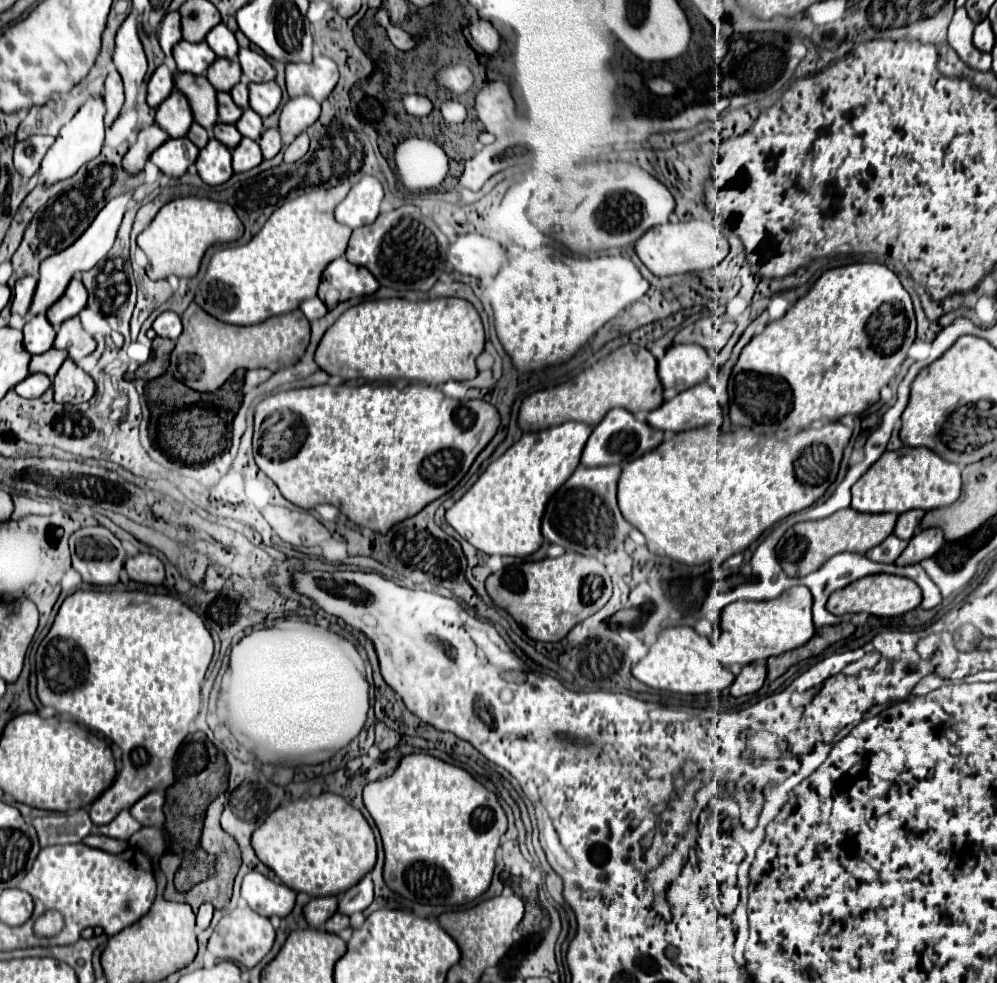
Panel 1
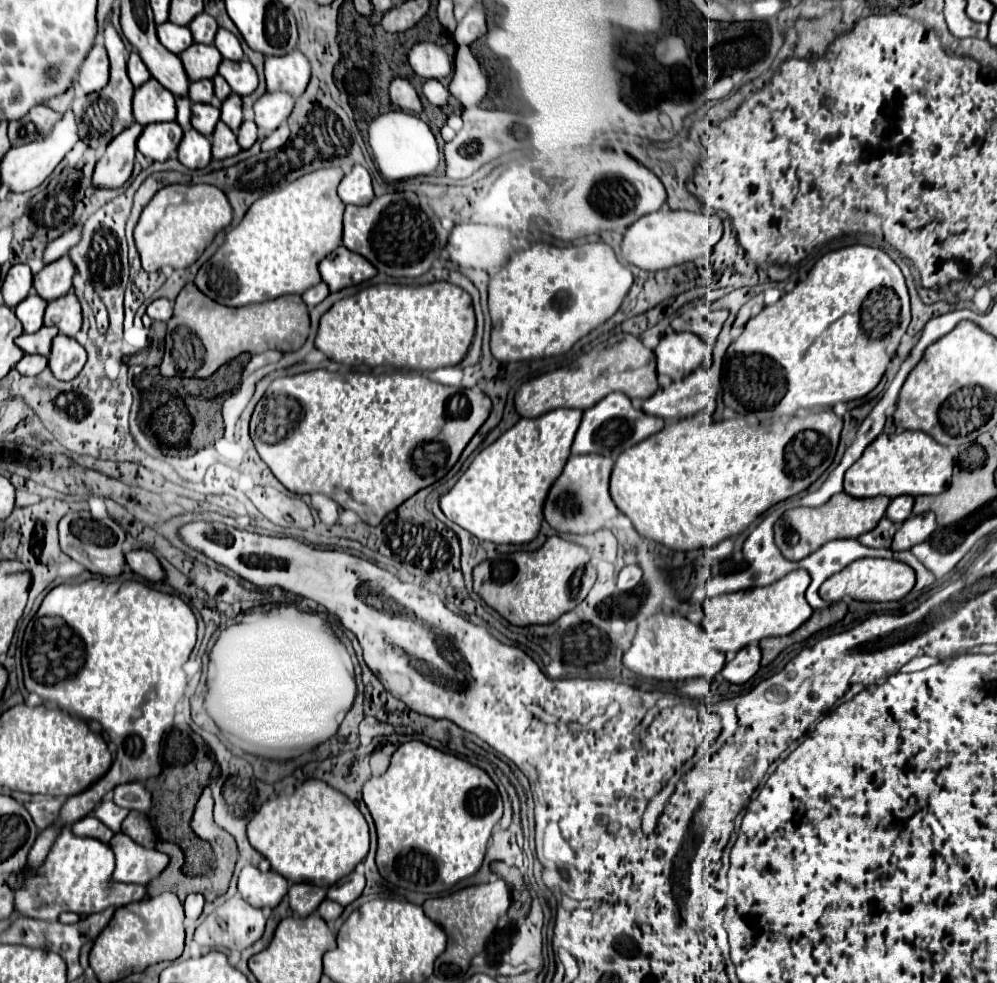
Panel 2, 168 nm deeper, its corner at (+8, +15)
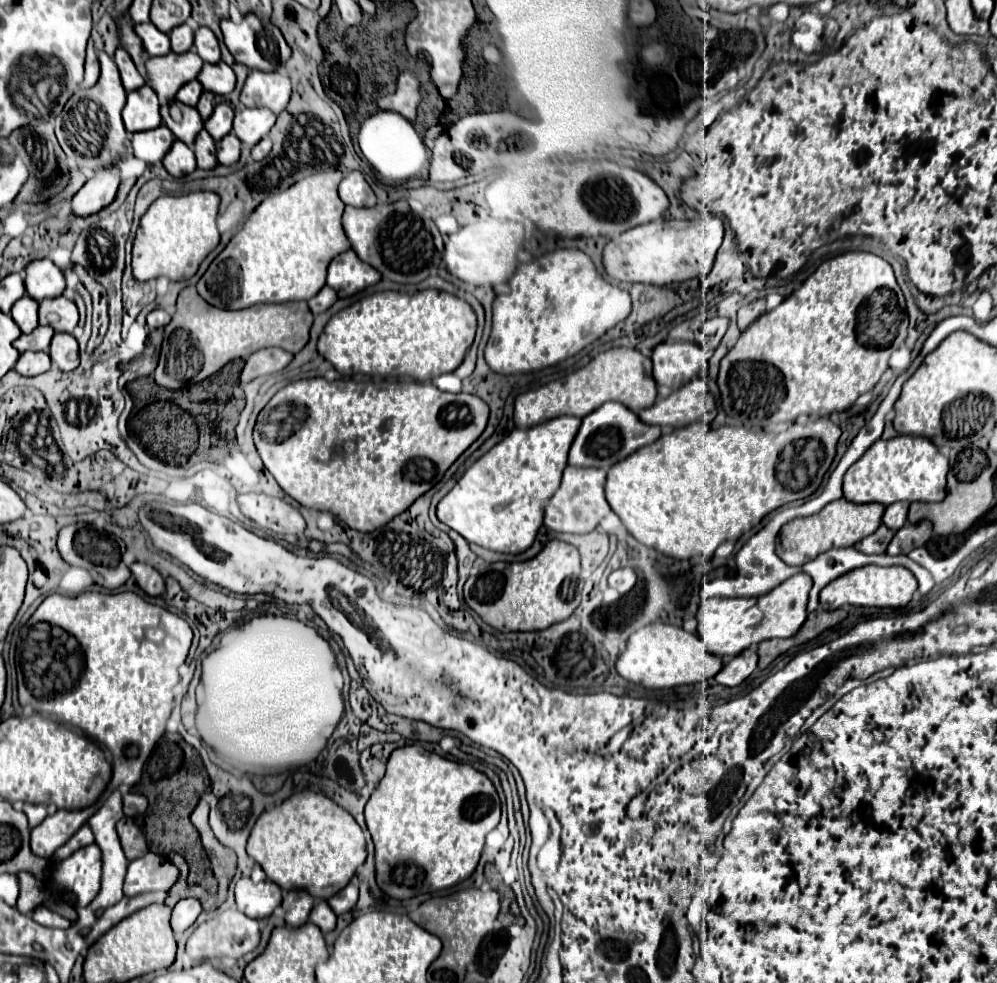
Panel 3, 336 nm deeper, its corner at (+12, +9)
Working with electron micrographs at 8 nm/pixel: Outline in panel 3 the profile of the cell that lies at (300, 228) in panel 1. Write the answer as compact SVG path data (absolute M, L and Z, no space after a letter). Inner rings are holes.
M332 169L332 171L322 171L322 173L316 173L316 175L312 175L312 177L306 177L306 179L298 181L298 183L294 183L292 187L284 189L282 193L270 193L268 199L264 199L264 201L248 215L248 219L244 221L242 229L230 239L230 243L226 245L226 249L216 257L216 261L214 261L212 267L210 267L210 273L208 273L204 279L200 279L200 281L196 283L196 289L198 289L198 293L200 293L200 297L202 297L204 301L208 301L210 305L220 307L220 309L246 309L246 307L252 307L252 305L256 305L256 303L306 301L306 299L310 299L312 295L316 295L316 293L326 285L326 267L328 267L328 263L330 263L336 255L340 255L340 253L344 253L346 249L350 249L350 243L348 243L348 239L346 239L346 235L344 235L344 229L342 229L342 223L340 223L342 211L344 211L344 203L342 203L340 197L338 197L338 183L340 183L340 181L342 181L342 173L340 173L338 169Z

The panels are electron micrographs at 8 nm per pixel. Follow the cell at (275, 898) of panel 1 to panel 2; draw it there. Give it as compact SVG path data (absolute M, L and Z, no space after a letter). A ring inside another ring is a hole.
M244 867L238 877L238 891L252 907L274 909L288 891L288 881L276 871L260 873L256 867Z

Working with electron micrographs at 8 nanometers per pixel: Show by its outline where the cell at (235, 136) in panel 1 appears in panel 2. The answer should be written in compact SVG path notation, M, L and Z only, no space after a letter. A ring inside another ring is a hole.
M192 103L192 127L198 133L204 133L206 137L212 137L212 131L216 127L216 123L220 121L220 109L210 105L210 103Z

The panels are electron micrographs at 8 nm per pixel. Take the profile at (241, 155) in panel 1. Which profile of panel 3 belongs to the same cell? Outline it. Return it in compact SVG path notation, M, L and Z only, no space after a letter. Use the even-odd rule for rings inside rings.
M202 129L198 134L198 139L194 142L196 161L200 169L214 169L218 165L216 159L216 141L208 135L206 129Z

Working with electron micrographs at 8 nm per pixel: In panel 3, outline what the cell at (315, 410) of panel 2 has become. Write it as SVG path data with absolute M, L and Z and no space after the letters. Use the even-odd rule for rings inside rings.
M316 377L316 379L294 381L286 387L282 387L268 401L268 405L258 413L258 419L254 425L254 445L260 453L264 467L274 475L274 479L278 481L278 485L282 487L282 491L286 495L290 495L294 501L298 501L300 505L304 505L308 509L334 513L338 519L342 519L348 527L352 527L356 531L370 533L378 527L382 527L384 523L388 523L390 519L394 519L396 515L400 515L402 511L406 511L412 501L416 501L420 495L430 491L444 477L448 467L480 437L480 433L486 427L486 421L488 421L488 405L480 397L468 395L468 393L458 393L458 395L444 393L438 387L434 387L432 381L427 381L427 383L382 383L382 387L380 387L374 383L354 383L350 379L348 381L346 379L326 381L324 377Z

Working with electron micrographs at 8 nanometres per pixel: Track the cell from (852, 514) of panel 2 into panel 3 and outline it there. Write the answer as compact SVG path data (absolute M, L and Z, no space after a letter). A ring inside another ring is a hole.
M836 499L828 503L820 513L810 515L810 517L798 517L794 521L788 521L778 535L778 557L786 565L804 565L806 561L814 559L816 555L832 549L832 547L850 547L856 541L872 535L882 521L884 507L880 503L864 503L864 505L854 505L850 501Z

